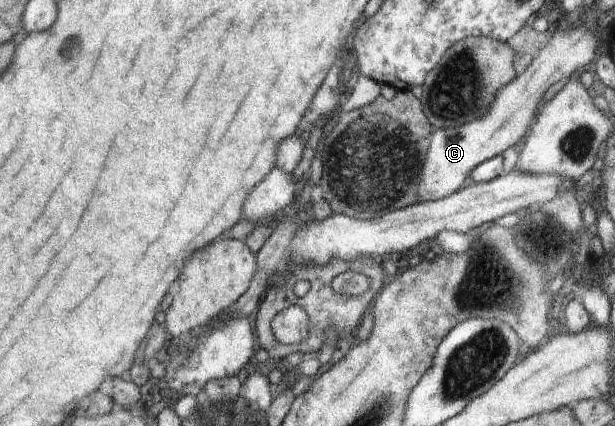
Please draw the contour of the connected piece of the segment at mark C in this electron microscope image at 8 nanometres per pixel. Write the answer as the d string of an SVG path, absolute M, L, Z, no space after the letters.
M583 23L577 25L579 28L564 34L556 28L549 44L532 57L526 71L496 93L485 115L459 127L435 131L421 171L419 202L443 199L459 191L469 181L468 176L475 166L501 155L506 148L515 148L514 145L522 140L534 124L537 109L543 103L542 97L548 87L560 80L578 76L587 64L594 61L593 32L580 27Z

